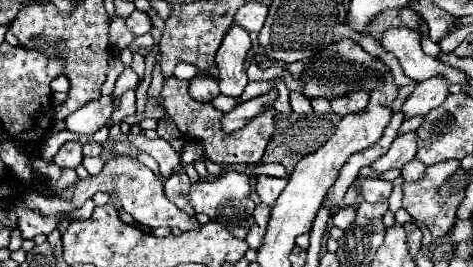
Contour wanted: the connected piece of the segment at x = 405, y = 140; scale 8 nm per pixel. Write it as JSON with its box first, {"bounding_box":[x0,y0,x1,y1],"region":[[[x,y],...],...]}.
{"bounding_box":[371,130,417,172],"region":[[[411,130],[411,132],[399,134],[393,140],[389,152],[385,156],[381,156],[377,162],[373,162],[371,166],[377,172],[385,172],[385,170],[393,170],[393,168],[403,168],[409,160],[415,158],[415,150],[417,150],[417,132]]]}

